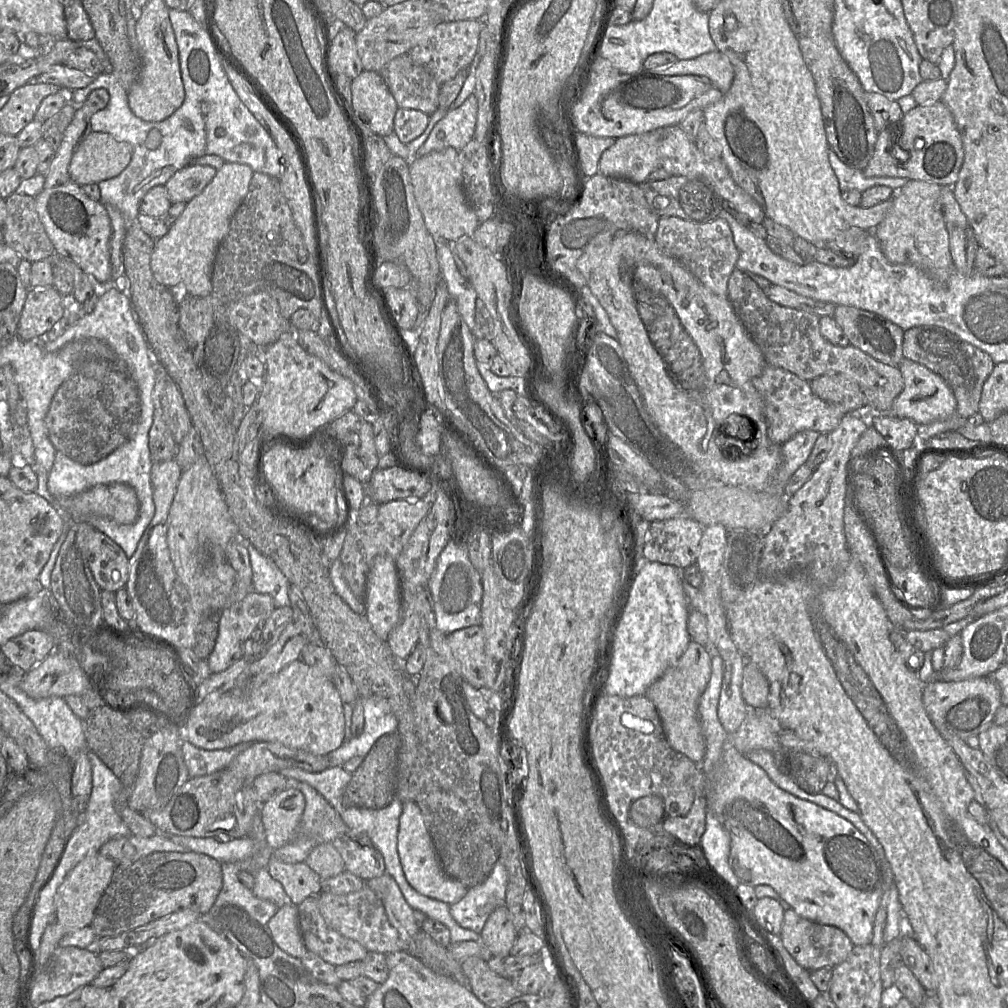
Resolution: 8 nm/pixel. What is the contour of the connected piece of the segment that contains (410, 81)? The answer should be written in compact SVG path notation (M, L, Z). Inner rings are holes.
M408 53L395 57L378 72L398 107L420 110L428 115L438 109L441 85L427 68L414 62Z

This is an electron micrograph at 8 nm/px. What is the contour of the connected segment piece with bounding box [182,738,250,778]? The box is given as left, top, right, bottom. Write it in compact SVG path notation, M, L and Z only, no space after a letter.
M186 738L182 740L182 753L190 778L210 775L230 766L235 757L250 744L239 744L221 750L205 750L194 746Z

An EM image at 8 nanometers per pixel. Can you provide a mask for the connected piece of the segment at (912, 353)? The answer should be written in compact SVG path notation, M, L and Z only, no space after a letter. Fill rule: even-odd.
M921 325L904 331L903 356L938 374L953 391L957 414L967 419L979 412L982 387L994 368L992 358L945 328Z

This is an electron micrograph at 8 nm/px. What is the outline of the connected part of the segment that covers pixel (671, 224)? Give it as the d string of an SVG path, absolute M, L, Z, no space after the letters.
M676 216L661 217L655 241L660 250L682 263L707 289L721 297L728 297L728 281L739 259L731 228L722 217L696 224Z

